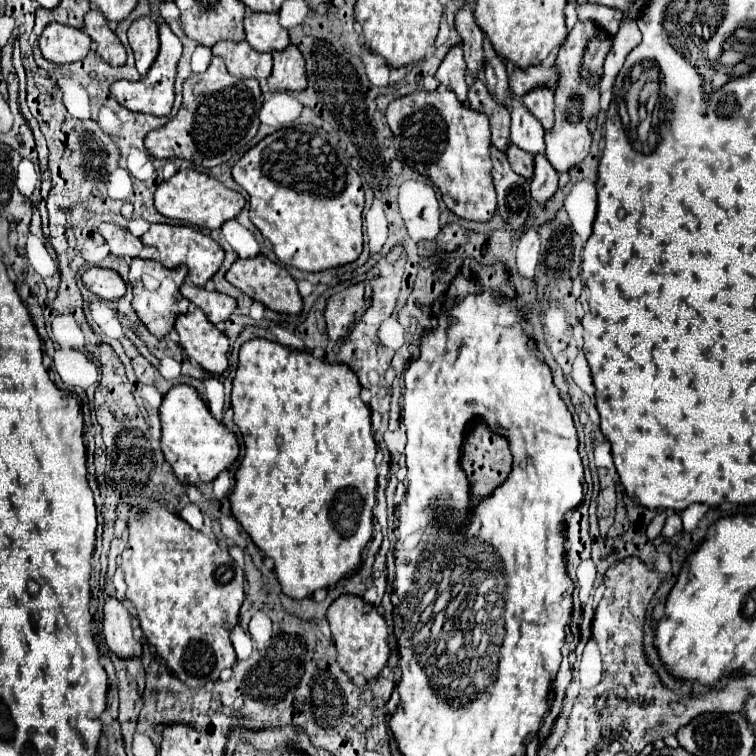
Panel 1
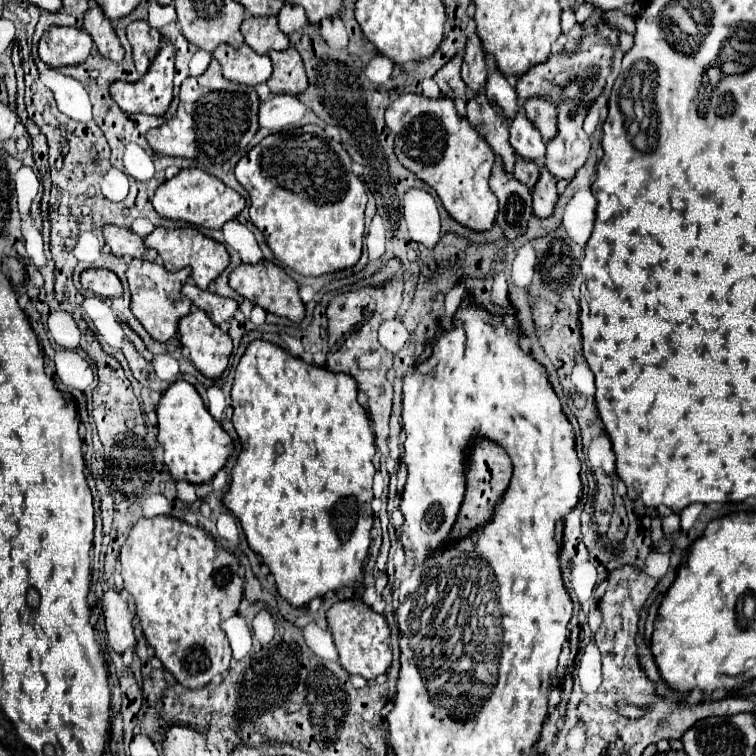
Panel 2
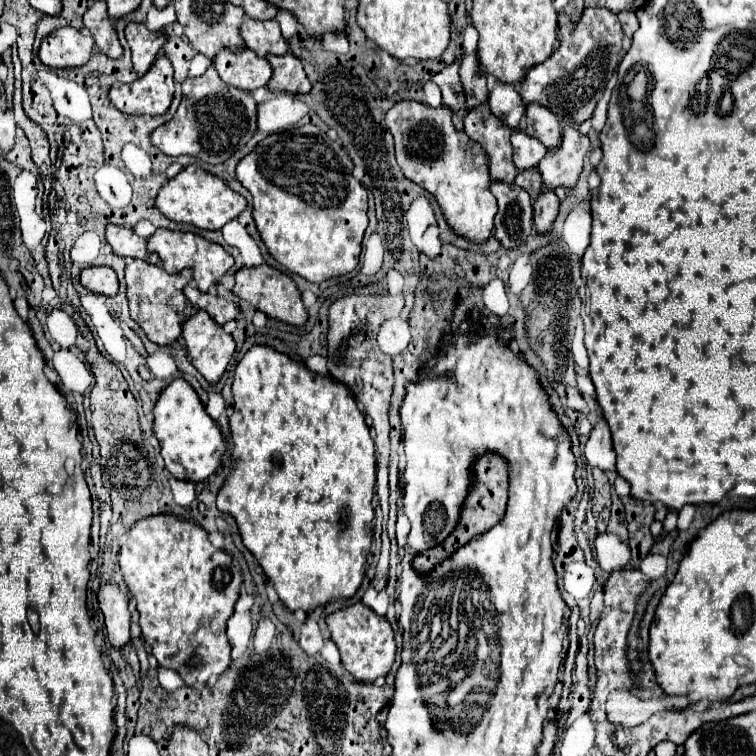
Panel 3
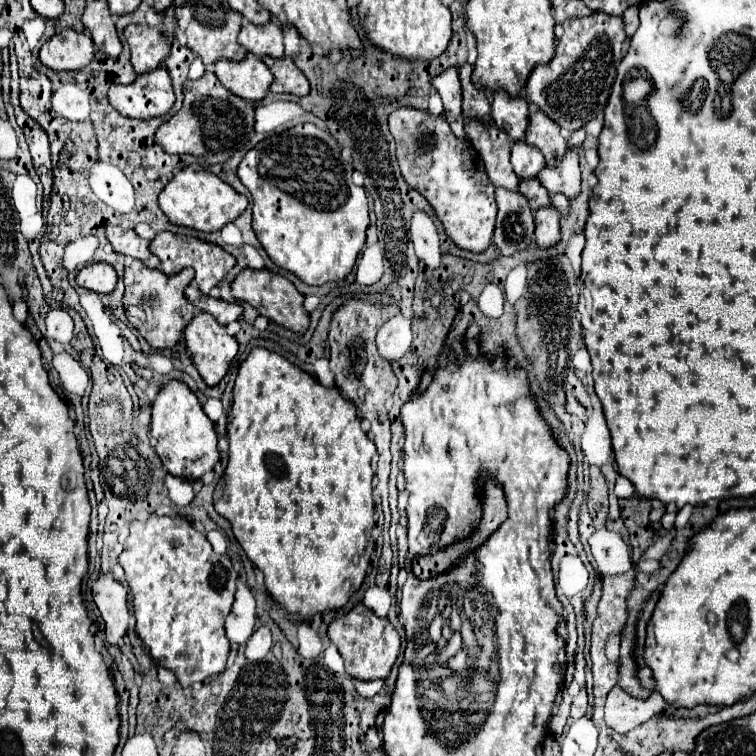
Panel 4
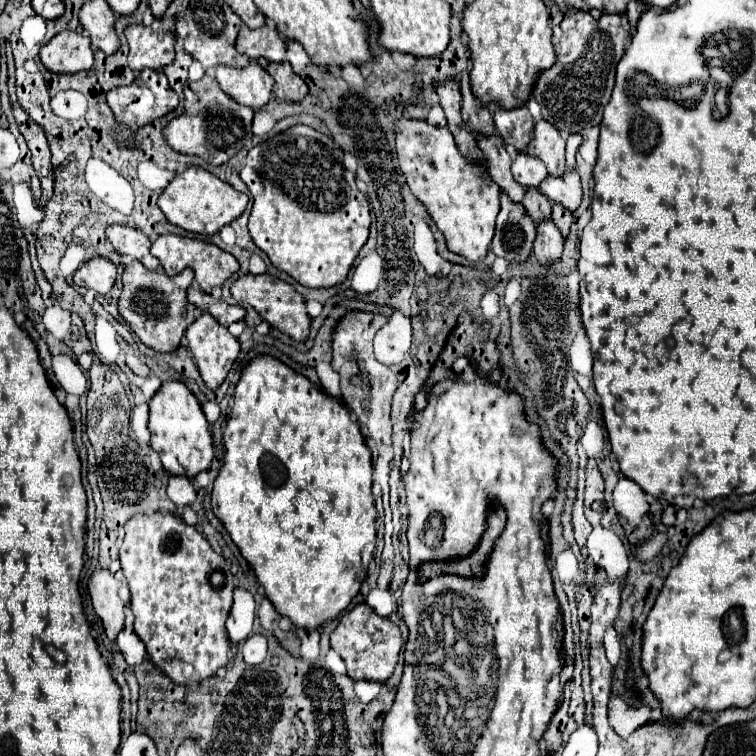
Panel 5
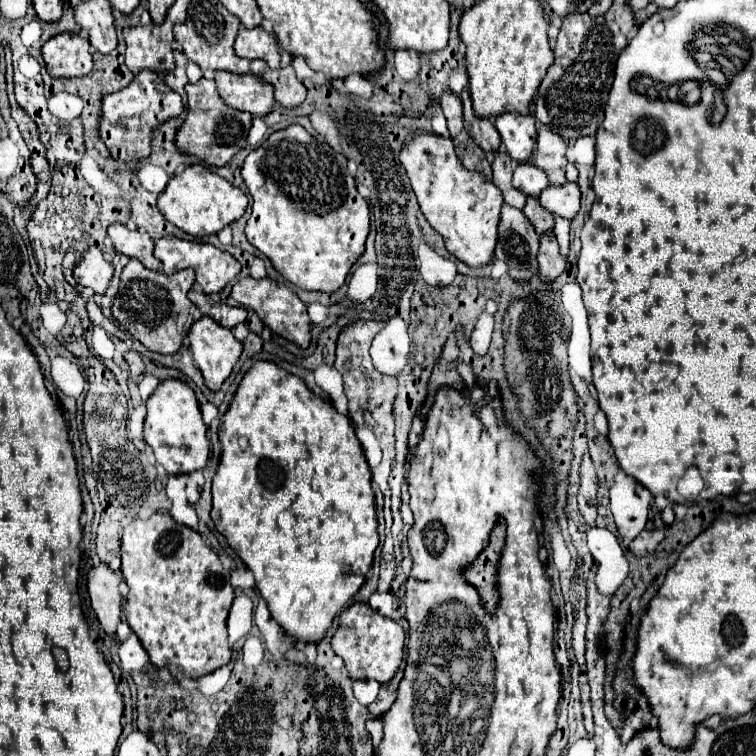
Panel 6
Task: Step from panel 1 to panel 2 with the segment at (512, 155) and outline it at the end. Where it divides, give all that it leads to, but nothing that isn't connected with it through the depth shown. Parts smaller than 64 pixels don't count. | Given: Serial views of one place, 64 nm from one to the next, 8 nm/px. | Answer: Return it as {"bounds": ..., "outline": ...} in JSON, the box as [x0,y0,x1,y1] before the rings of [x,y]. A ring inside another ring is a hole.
{"bounds":[514,158,540,190],"outline":[[[516,158],[516,170],[514,170],[516,180],[520,180],[522,184],[526,184],[532,190],[538,176],[540,176],[540,166],[536,162],[524,162],[524,160]]]}

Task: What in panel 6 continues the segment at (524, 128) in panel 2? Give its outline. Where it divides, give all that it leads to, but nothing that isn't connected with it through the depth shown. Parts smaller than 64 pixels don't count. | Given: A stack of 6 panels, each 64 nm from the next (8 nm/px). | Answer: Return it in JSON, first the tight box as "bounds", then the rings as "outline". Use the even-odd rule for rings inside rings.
{"bounds":[512,164,548,198],"outline":[[[518,164],[518,168],[514,170],[514,178],[512,178],[512,186],[520,192],[524,192],[526,196],[538,198],[540,192],[548,186],[548,178],[546,174],[536,168],[534,164]]]}

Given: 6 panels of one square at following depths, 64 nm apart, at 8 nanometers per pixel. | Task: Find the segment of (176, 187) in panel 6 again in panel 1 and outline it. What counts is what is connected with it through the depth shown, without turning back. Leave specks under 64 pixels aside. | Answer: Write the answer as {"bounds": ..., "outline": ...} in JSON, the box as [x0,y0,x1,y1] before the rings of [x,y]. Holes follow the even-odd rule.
{"bounds":[154,168,246,230],"outline":[[[190,168],[180,170],[170,180],[164,180],[154,194],[154,206],[162,216],[178,218],[178,220],[190,222],[192,226],[208,228],[208,230],[216,230],[226,220],[236,218],[238,212],[244,208],[244,202],[246,202],[244,196],[238,194],[236,190],[230,190],[216,178],[210,178],[210,176],[206,176],[198,170],[190,170]]]}

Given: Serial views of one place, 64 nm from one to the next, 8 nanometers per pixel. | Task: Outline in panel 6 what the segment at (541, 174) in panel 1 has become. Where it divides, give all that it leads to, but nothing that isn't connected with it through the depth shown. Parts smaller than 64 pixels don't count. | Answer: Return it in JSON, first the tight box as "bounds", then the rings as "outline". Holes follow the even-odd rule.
{"bounds":[538,234,564,284],"outline":[[[544,234],[540,236],[540,250],[538,250],[538,262],[540,262],[540,280],[546,284],[552,284],[562,272],[564,272],[564,260],[558,252],[556,236]]]}

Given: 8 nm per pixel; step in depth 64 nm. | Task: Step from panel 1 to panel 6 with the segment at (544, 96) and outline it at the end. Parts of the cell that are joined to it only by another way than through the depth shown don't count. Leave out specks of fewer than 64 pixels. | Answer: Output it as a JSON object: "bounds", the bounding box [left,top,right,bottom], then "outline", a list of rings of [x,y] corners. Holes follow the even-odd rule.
{"bounds":[532,128,566,186],"outline":[[[542,128],[538,132],[538,142],[536,142],[536,150],[532,154],[532,162],[546,172],[548,182],[552,186],[560,186],[566,182],[566,144],[564,140],[552,132],[550,128]]]}

